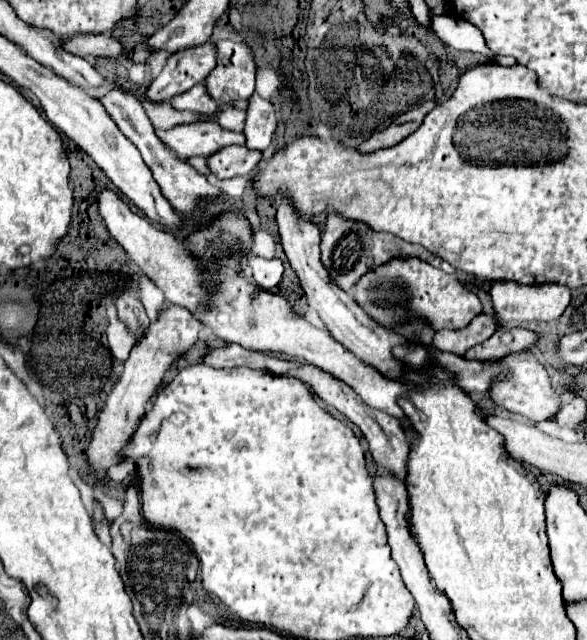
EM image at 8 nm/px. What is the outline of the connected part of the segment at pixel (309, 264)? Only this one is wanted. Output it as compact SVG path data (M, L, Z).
M281 198L279 206L277 206L277 224L279 224L279 236L281 236L285 256L291 264L291 268L295 270L295 274L299 276L301 290L303 290L309 306L319 314L325 328L331 332L331 336L335 340L339 340L359 360L377 368L383 376L401 378L403 364L391 354L391 348L403 344L405 338L395 334L393 330L383 328L381 324L375 324L375 320L371 320L371 316L367 316L363 312L363 308L359 308L359 304L355 304L355 300L331 280L329 272L323 268L321 254L319 254L319 228L315 224L311 224L309 220L299 218L293 212L293 206L289 204L287 198Z

